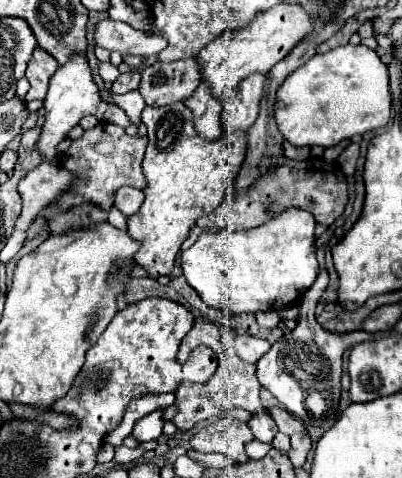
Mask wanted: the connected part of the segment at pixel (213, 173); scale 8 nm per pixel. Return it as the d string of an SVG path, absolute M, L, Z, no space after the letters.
M172 103L172 107L146 107L142 121L148 127L148 147L144 155L144 175L148 187L142 209L128 217L128 233L142 243L134 255L136 263L150 271L150 277L168 275L174 261L180 257L180 247L188 239L196 219L214 211L234 183L244 163L246 133L236 131L232 137L224 133L216 141L206 141L194 131L194 121L186 103Z

